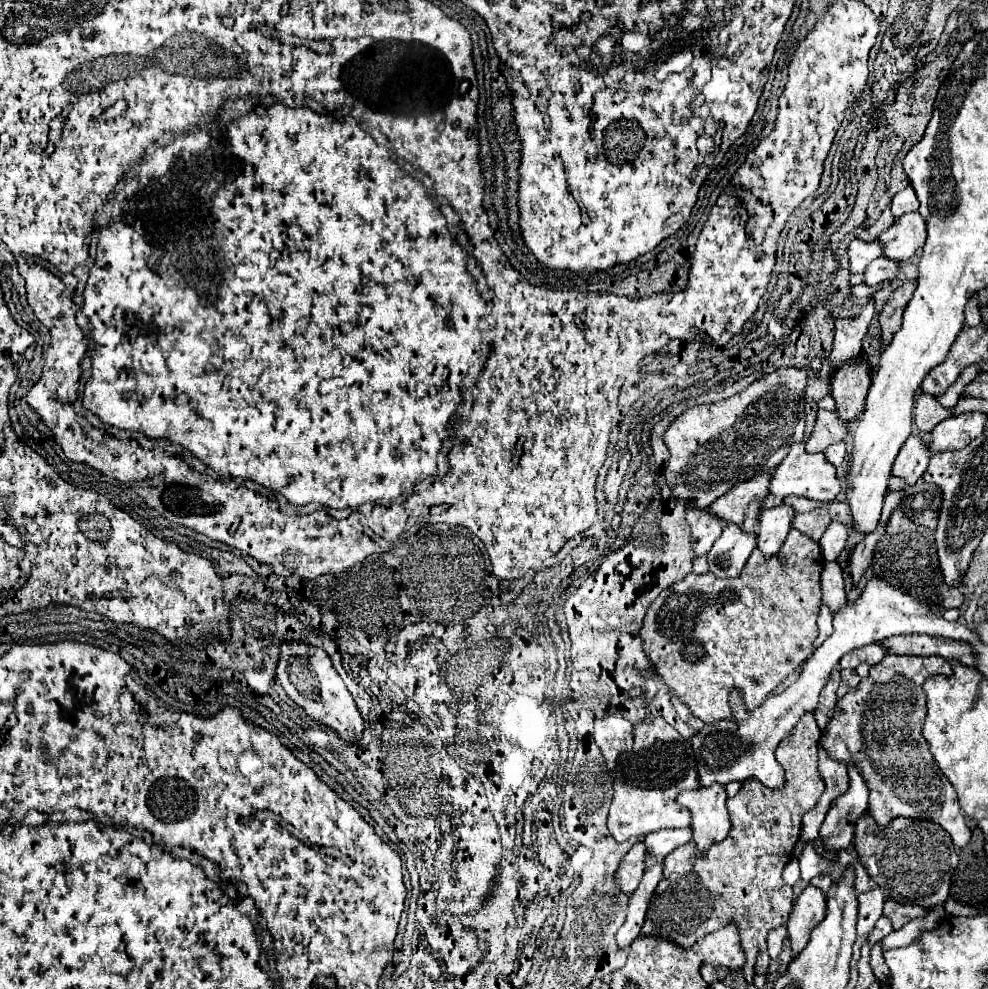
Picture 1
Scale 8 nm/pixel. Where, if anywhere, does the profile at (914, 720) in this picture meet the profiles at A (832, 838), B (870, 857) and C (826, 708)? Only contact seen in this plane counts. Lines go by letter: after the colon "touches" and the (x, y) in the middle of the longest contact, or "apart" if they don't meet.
A: touches (864, 779)
B: touches (914, 818)
C: touches (830, 718)

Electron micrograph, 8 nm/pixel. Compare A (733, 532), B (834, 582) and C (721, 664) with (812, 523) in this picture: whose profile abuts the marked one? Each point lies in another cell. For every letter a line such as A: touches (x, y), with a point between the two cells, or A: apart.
A: apart
B: apart
C: touches (805, 535)

